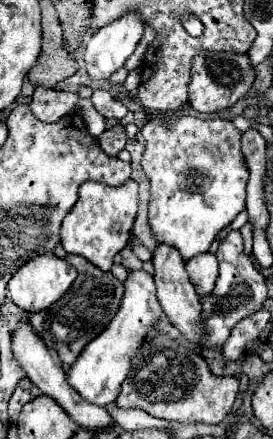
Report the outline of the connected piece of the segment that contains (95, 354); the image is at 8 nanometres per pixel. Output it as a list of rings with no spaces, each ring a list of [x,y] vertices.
[[[144,269],[132,271],[124,281],[124,287],[126,287],[126,293],[122,297],[122,305],[116,317],[92,343],[88,343],[88,347],[84,347],[84,353],[80,353],[80,357],[68,371],[68,383],[72,383],[72,387],[86,401],[100,407],[106,407],[116,401],[116,397],[120,395],[120,387],[132,367],[134,351],[142,347],[142,341],[148,337],[148,331],[158,325],[160,315],[164,313],[156,299],[154,277]]]

